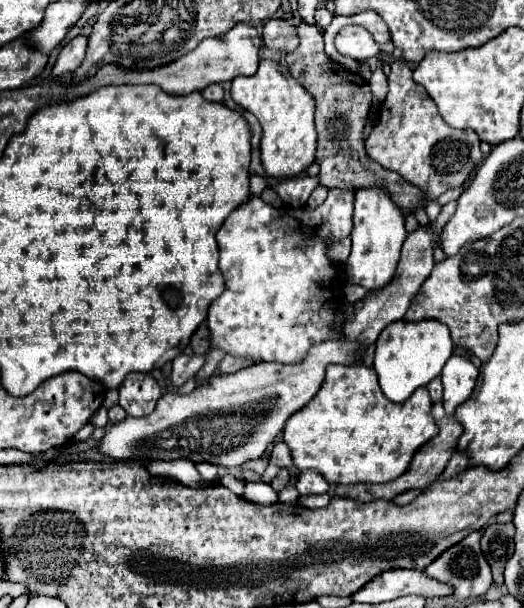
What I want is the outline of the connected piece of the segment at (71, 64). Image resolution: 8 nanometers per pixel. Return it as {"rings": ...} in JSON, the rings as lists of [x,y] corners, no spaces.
{"rings":[[[75,36],[59,54],[55,68],[53,68],[53,76],[61,76],[67,72],[75,72],[79,68],[79,64],[85,58],[85,50],[87,50],[87,36]]]}

